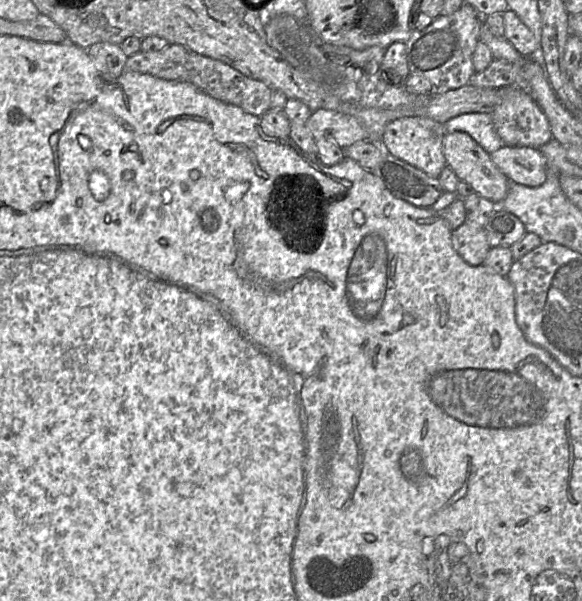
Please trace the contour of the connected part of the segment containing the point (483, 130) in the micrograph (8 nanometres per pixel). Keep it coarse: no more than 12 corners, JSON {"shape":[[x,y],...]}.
{"shape":[[489,113],[448,120],[447,133],[467,133],[489,154],[507,146]]}

